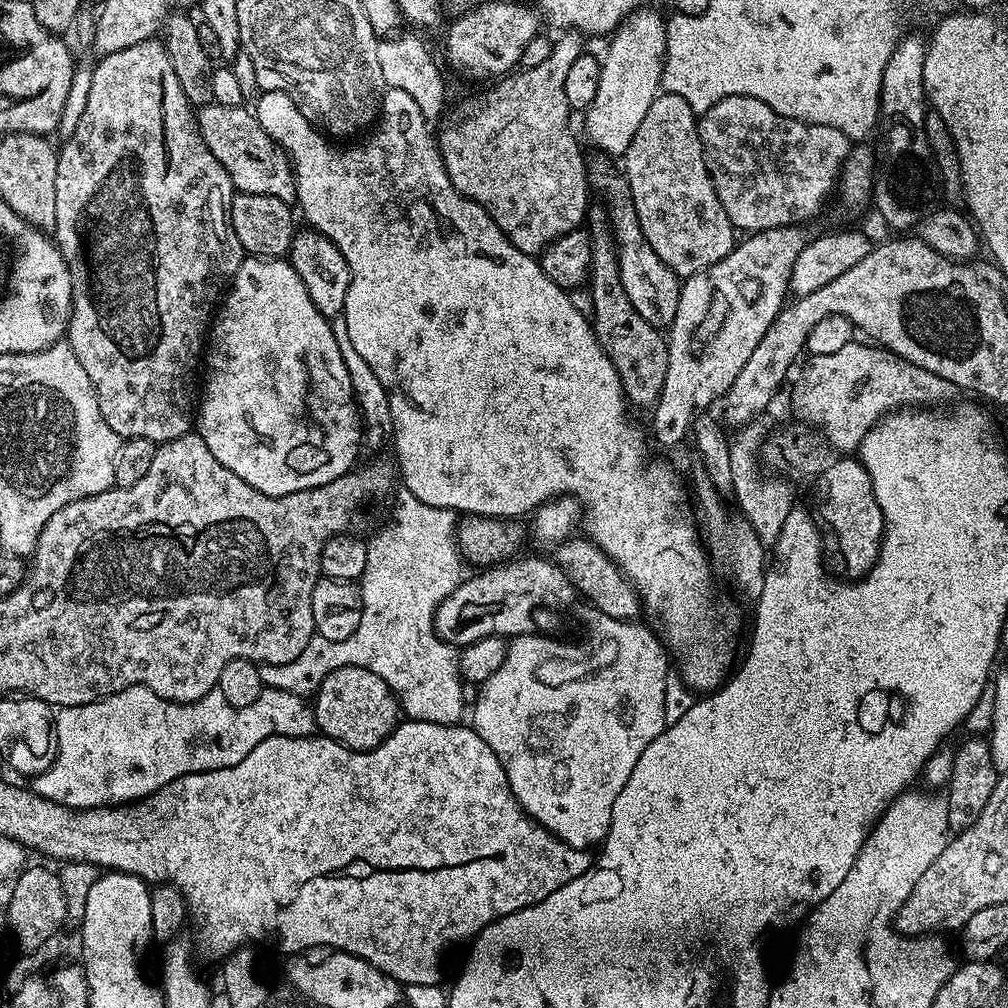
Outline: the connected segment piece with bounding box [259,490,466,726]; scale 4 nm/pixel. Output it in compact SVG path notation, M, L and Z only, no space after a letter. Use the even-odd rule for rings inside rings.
M400 490L396 496L396 505L392 508L392 521L373 540L367 541L366 570L358 581L362 598L362 622L358 622L358 630L354 630L354 634L350 634L350 638L345 640L327 640L313 635L306 650L302 650L302 654L298 654L294 662L259 665L262 684L308 698L334 670L358 666L378 674L378 678L382 678L382 682L390 686L407 719L431 724L459 725L460 715L463 712L465 715L466 704L464 708L465 685L460 675L458 652L453 645L437 636L436 627L432 624L436 608L462 583L462 557L455 541L457 523L457 513L452 509L435 508L414 498L414 494Z

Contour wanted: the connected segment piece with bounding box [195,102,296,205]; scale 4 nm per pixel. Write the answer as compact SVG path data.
M205 103L195 113L200 137L210 146L214 158L222 162L236 192L267 194L291 205L296 198L296 175L292 172L292 161L288 159L288 153L274 143L270 134L262 130L255 115L249 109L247 112L246 108Z

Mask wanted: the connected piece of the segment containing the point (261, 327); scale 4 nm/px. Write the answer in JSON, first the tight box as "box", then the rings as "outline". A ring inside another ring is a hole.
{"box":[194,256,362,496],"outline":[[[248,256],[241,259],[238,270],[230,281],[230,287],[227,289],[222,303],[215,309],[214,319],[210,324],[210,335],[206,340],[206,368],[207,364],[208,377],[205,380],[203,377],[202,380],[204,401],[201,404],[199,401],[198,415],[195,417],[194,424],[202,442],[206,442],[206,446],[210,446],[210,454],[214,454],[214,458],[218,458],[218,462],[222,462],[222,466],[226,466],[226,470],[234,470],[234,474],[238,474],[238,478],[242,478],[242,482],[254,486],[254,490],[262,490],[262,494],[285,496],[294,494],[298,490],[310,490],[322,486],[326,482],[334,482],[334,478],[353,471],[354,465],[357,463],[357,461],[355,462],[356,455],[362,452],[362,421],[350,386],[350,374],[346,370],[346,362],[342,362],[342,350],[338,350],[338,342],[334,338],[334,330],[329,317],[323,316],[314,306],[306,286],[303,285],[302,278],[295,272],[294,266],[287,259],[261,258],[259,256]]]}

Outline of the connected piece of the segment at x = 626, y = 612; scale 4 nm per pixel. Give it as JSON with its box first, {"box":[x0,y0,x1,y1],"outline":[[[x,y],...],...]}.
{"box":[554,538,642,622],"outline":[[[569,538],[555,545],[554,563],[563,570],[569,583],[581,597],[589,600],[602,614],[606,614],[612,622],[632,622],[642,612],[640,597],[632,587],[627,576],[596,544],[587,538]]]}

